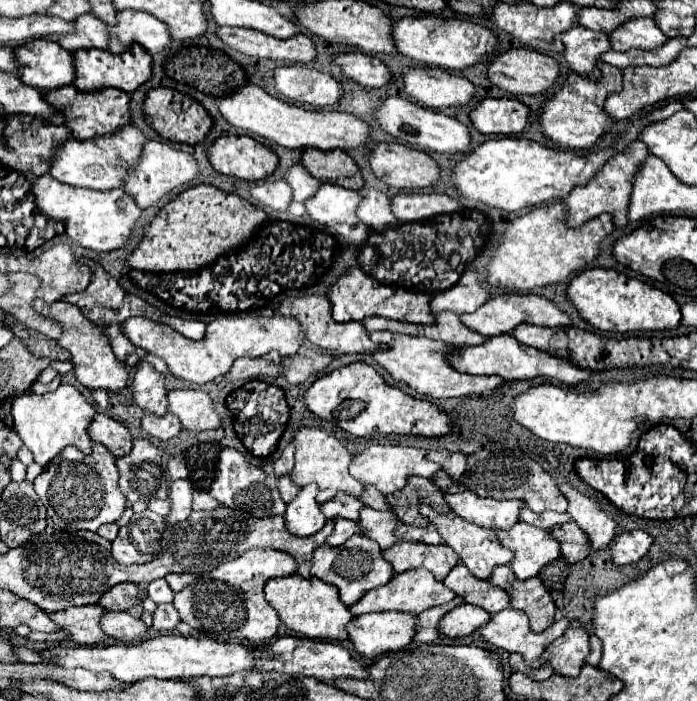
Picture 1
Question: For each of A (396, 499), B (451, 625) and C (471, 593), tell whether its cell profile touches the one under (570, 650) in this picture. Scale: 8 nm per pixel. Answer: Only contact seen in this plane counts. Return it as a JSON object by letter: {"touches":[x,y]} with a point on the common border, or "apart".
{"A":"apart","B":"apart","C":"apart"}

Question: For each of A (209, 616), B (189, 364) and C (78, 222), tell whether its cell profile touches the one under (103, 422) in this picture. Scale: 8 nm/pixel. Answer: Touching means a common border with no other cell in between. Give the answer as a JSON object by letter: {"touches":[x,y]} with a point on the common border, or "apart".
{"A":"apart","B":"apart","C":"apart"}

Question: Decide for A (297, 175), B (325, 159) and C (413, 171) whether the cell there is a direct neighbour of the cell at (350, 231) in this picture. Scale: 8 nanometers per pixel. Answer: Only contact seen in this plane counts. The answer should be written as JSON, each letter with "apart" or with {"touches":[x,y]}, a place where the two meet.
{"A":{"touches":[314,193]},"B":{"touches":[339,185]},"C":"apart"}

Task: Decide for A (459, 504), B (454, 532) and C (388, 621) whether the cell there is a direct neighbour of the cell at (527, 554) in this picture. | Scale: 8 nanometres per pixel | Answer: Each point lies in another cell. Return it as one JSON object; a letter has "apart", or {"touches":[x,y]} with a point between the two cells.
{"A":{"touches":[504,529]},"B":{"touches":[503,545]},"C":"apart"}

